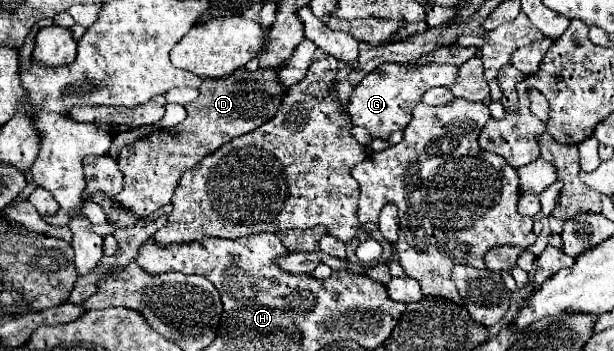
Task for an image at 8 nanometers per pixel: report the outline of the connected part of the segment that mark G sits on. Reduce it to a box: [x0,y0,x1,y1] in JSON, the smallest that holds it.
[348,62,456,138]

